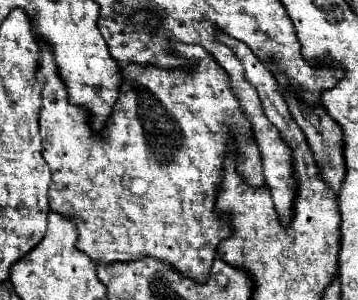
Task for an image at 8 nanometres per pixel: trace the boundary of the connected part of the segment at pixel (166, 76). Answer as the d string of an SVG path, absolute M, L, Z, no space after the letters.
M32 21L30 25L40 45L38 79L44 81L40 135L42 155L52 171L50 209L74 217L78 225L76 247L94 261L130 261L140 257L166 259L188 277L198 279L200 283L206 281L218 243L230 235L230 225L214 213L214 197L222 179L222 155L226 151L226 141L232 135L236 137L238 151L242 155L238 171L250 185L264 183L258 145L250 123L228 87L226 71L204 47L170 43L174 47L174 55L194 61L194 67L120 67L120 97L114 103L106 125L100 131L94 131L90 125L90 111L68 103L66 85L58 75L58 65L54 65L54 51L38 35L36 23Z

